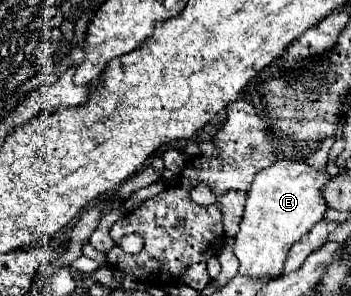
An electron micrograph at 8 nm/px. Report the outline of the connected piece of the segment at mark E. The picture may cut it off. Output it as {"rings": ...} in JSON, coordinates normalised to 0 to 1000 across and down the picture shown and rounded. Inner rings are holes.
{"rings":[[[860,537],[786,544],[729,591],[707,645],[695,733],[667,821],[667,861],[684,882],[684,929],[718,943],[786,943],[803,929],[826,834],[855,814],[934,706],[912,652],[934,611],[940,591],[929,578],[900,578]]]}

